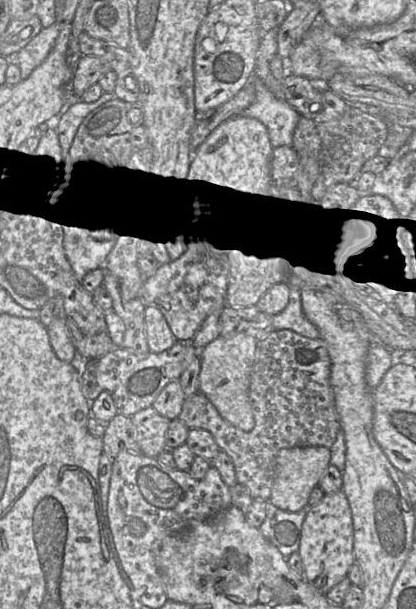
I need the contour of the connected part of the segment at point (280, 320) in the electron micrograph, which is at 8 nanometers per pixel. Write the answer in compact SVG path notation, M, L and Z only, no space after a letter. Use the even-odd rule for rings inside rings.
M298 283L291 286L289 303L282 312L273 316L273 325L276 330L292 329L301 335L316 339L319 337L319 331L303 313L301 290Z

